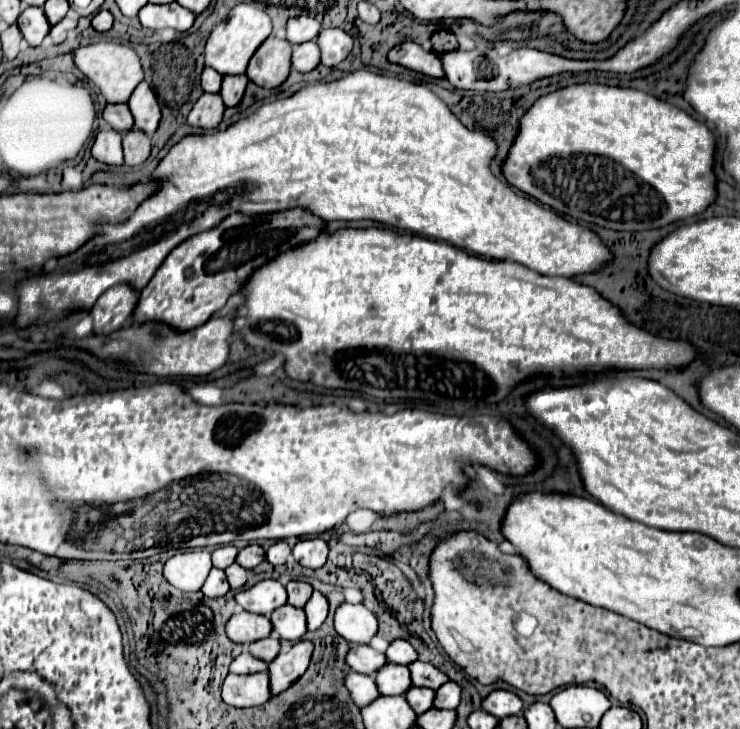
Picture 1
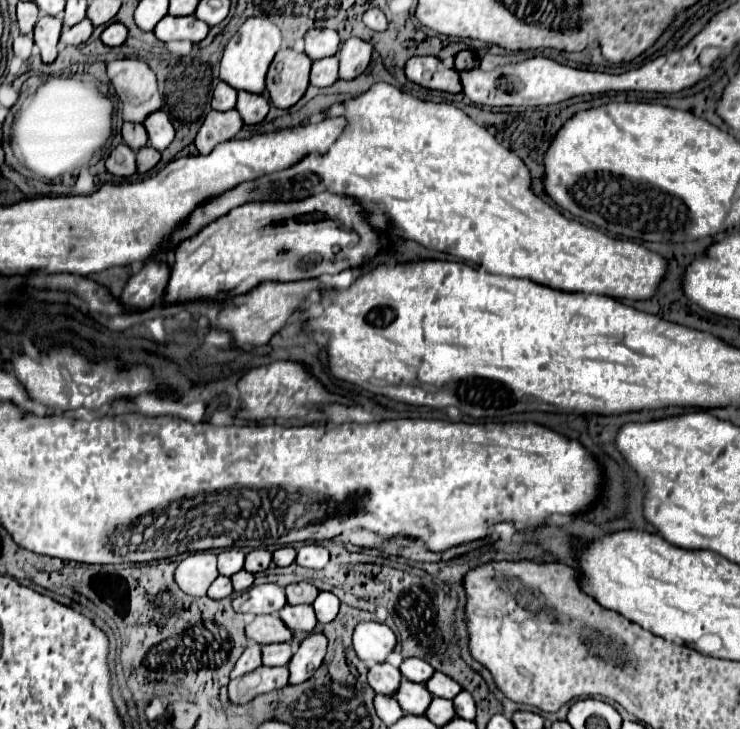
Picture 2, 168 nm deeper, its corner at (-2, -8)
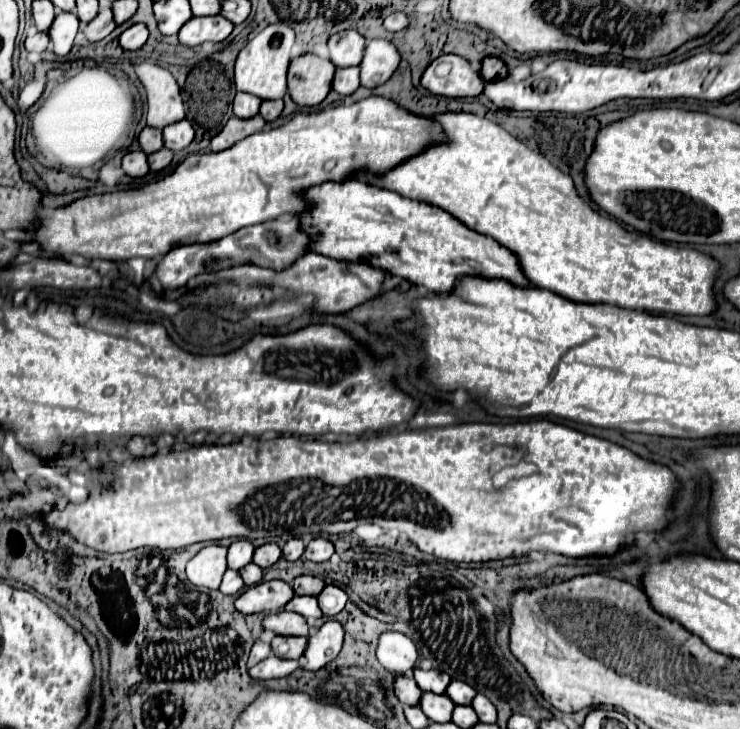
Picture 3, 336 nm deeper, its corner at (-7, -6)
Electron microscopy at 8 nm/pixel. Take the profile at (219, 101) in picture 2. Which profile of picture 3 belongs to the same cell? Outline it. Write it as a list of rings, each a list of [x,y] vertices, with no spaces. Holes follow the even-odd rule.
[[[236,93],[234,97],[234,103],[232,103],[232,109],[234,109],[234,115],[240,117],[240,119],[250,119],[254,115],[258,115],[260,111],[260,103],[258,97],[250,97],[246,93]]]

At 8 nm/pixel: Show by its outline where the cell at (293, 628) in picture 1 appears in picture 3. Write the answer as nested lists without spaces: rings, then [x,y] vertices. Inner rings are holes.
[[[296,595],[296,597],[292,597],[292,601],[284,609],[304,615],[308,621],[314,621],[314,619],[322,617],[322,611],[318,607],[316,597],[300,597],[300,595]]]

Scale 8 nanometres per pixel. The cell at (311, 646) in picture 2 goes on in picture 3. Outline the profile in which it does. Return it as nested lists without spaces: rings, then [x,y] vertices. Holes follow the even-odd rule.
[[[326,621],[314,635],[308,637],[308,647],[304,651],[308,671],[318,671],[338,657],[344,643],[344,629],[338,621]]]

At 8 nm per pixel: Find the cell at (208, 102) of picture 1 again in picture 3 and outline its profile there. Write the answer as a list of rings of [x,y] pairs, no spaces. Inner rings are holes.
[[[258,115],[252,119],[238,119],[238,117],[230,117],[230,121],[224,125],[224,129],[212,139],[210,149],[212,151],[224,151],[232,145],[236,145],[238,141],[246,139],[252,133],[258,133],[266,127],[266,121]]]

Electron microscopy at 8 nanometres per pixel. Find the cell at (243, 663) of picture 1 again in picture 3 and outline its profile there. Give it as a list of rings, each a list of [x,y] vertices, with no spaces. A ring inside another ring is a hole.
[[[258,639],[258,641],[254,643],[254,647],[252,647],[252,651],[250,651],[250,659],[248,659],[248,667],[254,667],[254,665],[256,665],[258,661],[266,659],[266,657],[268,657],[270,653],[272,653],[272,651],[270,651],[270,645]]]

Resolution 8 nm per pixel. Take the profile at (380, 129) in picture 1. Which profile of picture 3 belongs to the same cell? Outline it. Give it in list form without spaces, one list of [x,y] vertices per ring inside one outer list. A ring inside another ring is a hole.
[[[446,113],[446,115],[432,115],[432,119],[440,121],[442,127],[448,133],[448,143],[442,143],[438,147],[430,147],[426,149],[426,153],[420,153],[418,157],[412,157],[410,161],[406,161],[406,165],[402,167],[394,167],[390,173],[376,177],[376,175],[366,175],[366,173],[356,173],[354,179],[362,181],[362,183],[370,183],[376,187],[386,187],[390,191],[396,191],[404,197],[416,199],[416,201],[426,201],[430,205],[436,205],[448,213],[452,213],[454,217],[458,217],[466,227],[490,235],[494,237],[498,243],[508,245],[510,251],[518,253],[518,257],[522,259],[522,269],[526,273],[526,277],[542,289],[548,289],[552,293],[562,295],[564,299],[576,301],[576,303],[606,303],[606,305],[614,305],[614,307],[622,307],[622,309],[634,309],[634,311],[646,311],[646,313],[672,313],[672,315],[714,315],[718,309],[718,301],[714,295],[714,281],[718,279],[720,273],[720,263],[716,259],[712,259],[706,253],[700,253],[696,249],[686,249],[686,247],[672,247],[672,245],[664,245],[660,241],[654,241],[648,235],[636,233],[636,231],[628,231],[624,229],[616,219],[608,217],[608,215],[600,215],[598,211],[592,209],[592,205],[580,197],[580,193],[576,191],[576,185],[572,181],[570,175],[562,173],[560,169],[556,169],[544,155],[540,155],[538,151],[528,149],[522,141],[518,141],[516,137],[512,137],[506,129],[502,129],[500,125],[478,117],[478,115],[470,115],[470,113]]]

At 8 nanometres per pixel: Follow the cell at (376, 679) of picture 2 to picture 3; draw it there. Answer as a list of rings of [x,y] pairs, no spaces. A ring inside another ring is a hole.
[[[398,677],[394,683],[394,693],[404,705],[418,705],[422,697],[422,689],[416,685],[412,677]]]

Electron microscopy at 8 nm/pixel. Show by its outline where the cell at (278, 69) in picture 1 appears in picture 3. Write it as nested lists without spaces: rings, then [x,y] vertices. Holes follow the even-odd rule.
[[[302,55],[290,63],[288,85],[290,97],[298,105],[318,105],[326,99],[332,89],[334,79],[334,63],[316,55]]]

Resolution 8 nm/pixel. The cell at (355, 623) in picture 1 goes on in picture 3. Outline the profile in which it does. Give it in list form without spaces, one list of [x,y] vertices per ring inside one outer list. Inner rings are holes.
[[[386,631],[380,637],[376,655],[378,655],[378,661],[394,675],[412,673],[418,663],[416,645],[406,635],[402,635],[398,631]]]

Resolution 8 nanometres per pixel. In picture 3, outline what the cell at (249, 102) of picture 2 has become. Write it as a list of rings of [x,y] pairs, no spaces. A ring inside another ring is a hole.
[[[262,101],[260,105],[260,115],[266,119],[266,121],[274,121],[278,119],[278,115],[282,113],[284,109],[284,101]]]

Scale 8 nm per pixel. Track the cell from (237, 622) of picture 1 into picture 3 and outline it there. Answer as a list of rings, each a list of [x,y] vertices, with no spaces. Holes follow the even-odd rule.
[[[290,611],[268,615],[264,619],[264,627],[272,629],[278,635],[302,635],[302,637],[308,637],[308,629],[310,629],[308,621],[302,615]]]

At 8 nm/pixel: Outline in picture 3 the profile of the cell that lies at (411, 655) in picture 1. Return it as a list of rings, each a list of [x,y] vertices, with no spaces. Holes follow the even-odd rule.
[[[414,669],[414,679],[418,683],[418,687],[422,691],[430,691],[430,693],[446,693],[446,687],[450,685],[450,675],[444,673],[444,671],[438,671],[438,669],[432,669],[432,671],[424,671],[424,669]]]

